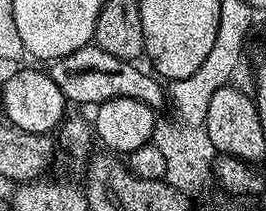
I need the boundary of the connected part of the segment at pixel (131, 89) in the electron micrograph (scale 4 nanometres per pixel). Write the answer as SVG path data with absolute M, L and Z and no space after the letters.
M91 42L64 58L49 61L48 71L52 82L60 86L60 92L71 105L97 106L112 98L136 98L150 108L161 109L161 104L167 103L168 96L164 88L161 88L163 85L159 77L149 71L141 72L138 66L137 63L128 60L112 58L108 50L100 50L97 44Z

